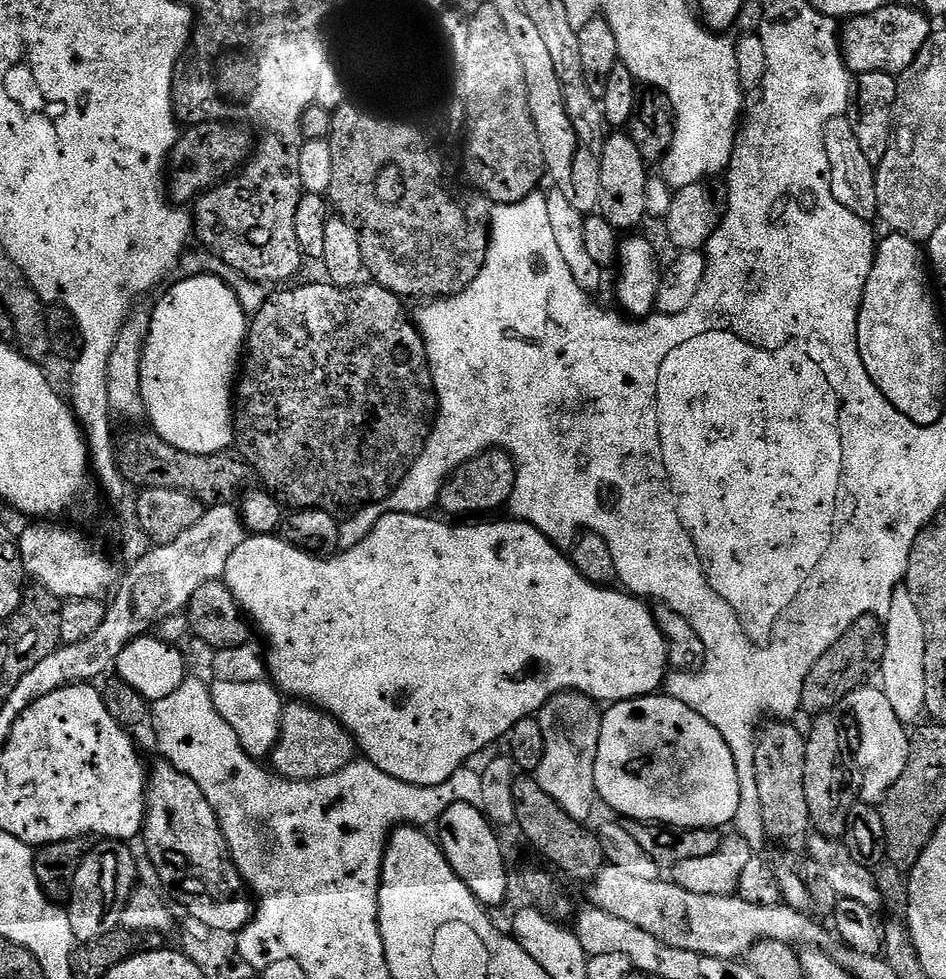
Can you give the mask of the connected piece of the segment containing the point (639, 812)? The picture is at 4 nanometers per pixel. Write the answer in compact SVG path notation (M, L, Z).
M664 695L621 700L603 709L602 734L598 738L598 758L594 766L597 797L630 820L672 824L676 828L723 829L723 824L731 825L738 814L742 775L741 769L736 769L729 737L718 734L687 699L675 700Z

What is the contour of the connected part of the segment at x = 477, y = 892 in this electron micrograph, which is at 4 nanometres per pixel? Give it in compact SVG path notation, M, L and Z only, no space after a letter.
M455 804L443 812L438 821L439 828L440 850L450 862L454 874L466 882L470 894L474 894L480 904L489 909L498 907L508 896L508 868L504 865L504 852L496 837L497 829L481 809L465 804Z

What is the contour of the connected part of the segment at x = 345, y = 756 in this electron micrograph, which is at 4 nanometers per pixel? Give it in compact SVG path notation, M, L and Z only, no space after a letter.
M288 702L280 715L280 737L270 753L270 768L285 780L321 780L352 763L352 748L354 752L353 736L329 712L315 704Z

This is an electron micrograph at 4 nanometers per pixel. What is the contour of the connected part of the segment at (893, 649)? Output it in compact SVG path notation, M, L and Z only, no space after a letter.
M900 585L891 599L890 610L884 615L884 633L886 634L886 649L878 669L881 676L880 687L889 699L894 714L906 726L917 723L926 710L926 676L925 654L926 634L922 616L917 612L917 606L910 597L907 585Z

